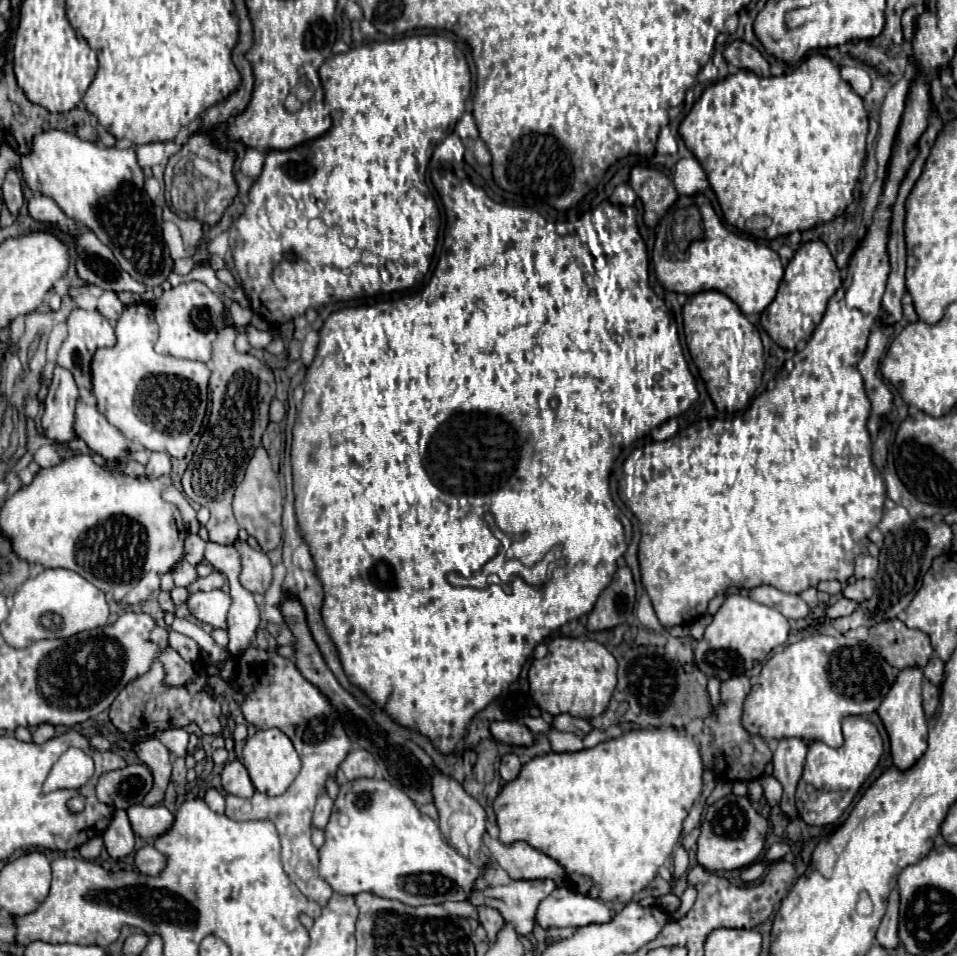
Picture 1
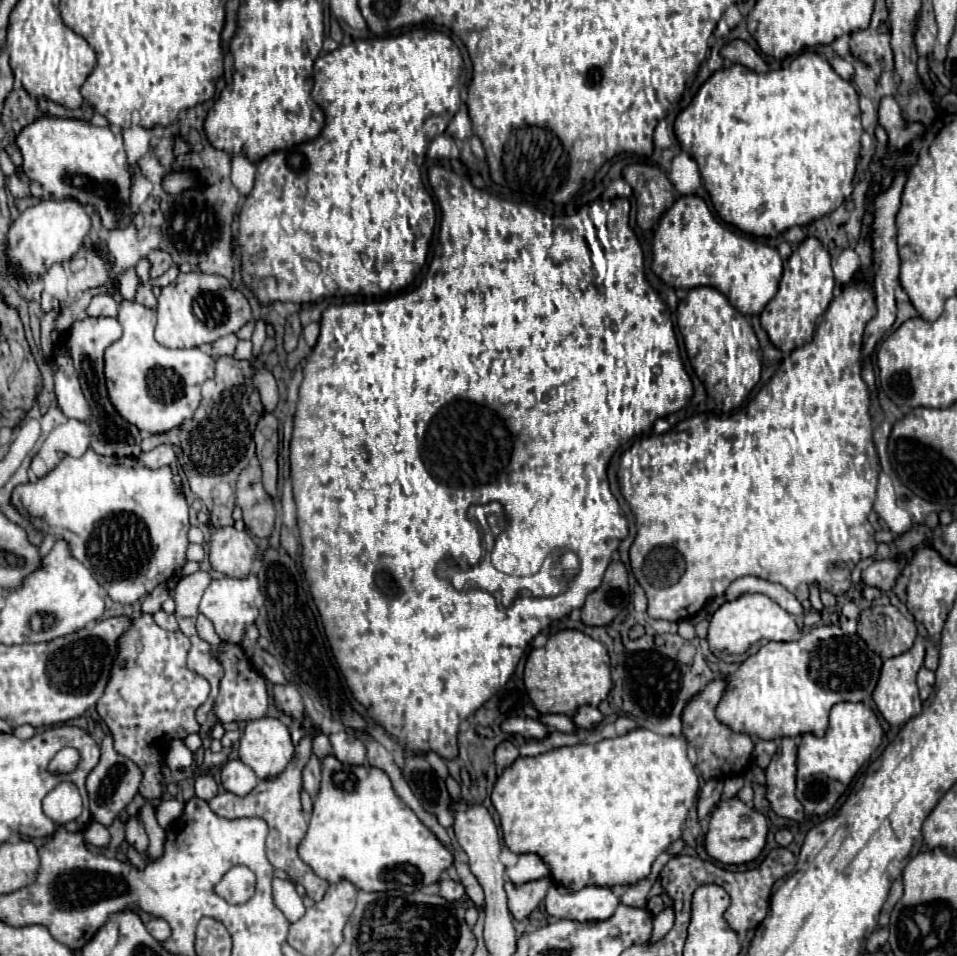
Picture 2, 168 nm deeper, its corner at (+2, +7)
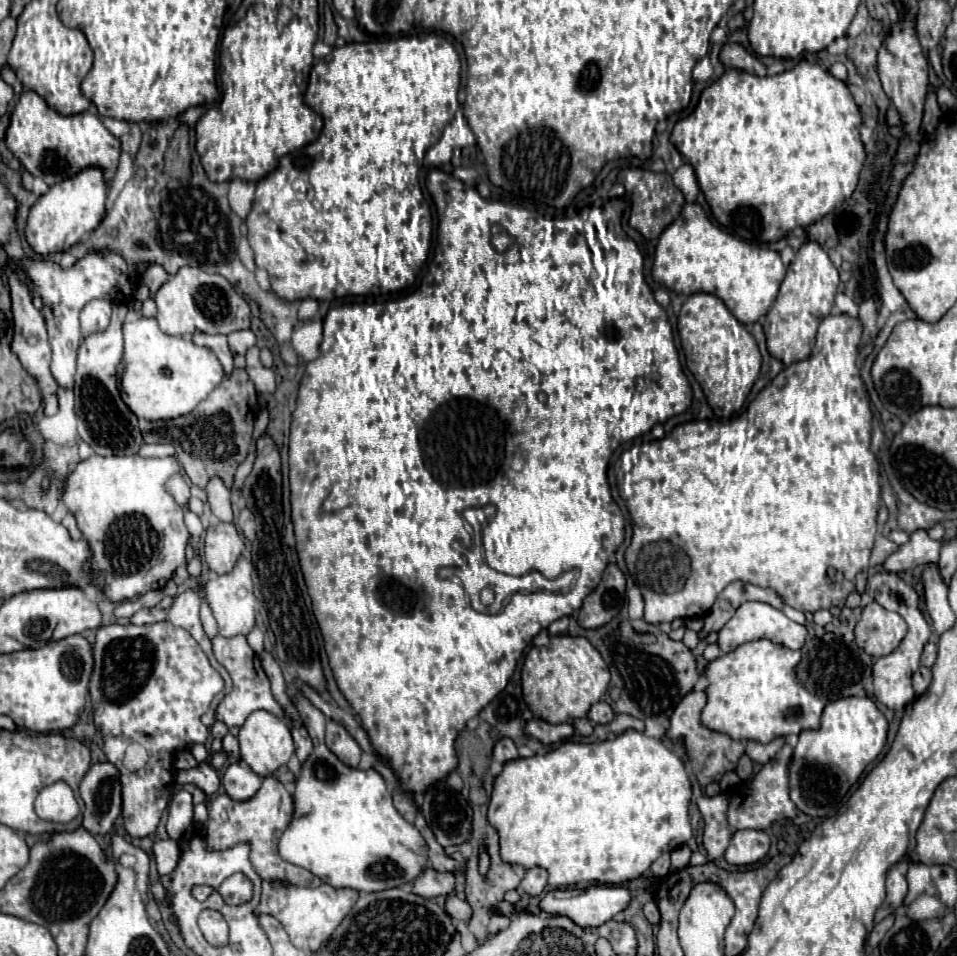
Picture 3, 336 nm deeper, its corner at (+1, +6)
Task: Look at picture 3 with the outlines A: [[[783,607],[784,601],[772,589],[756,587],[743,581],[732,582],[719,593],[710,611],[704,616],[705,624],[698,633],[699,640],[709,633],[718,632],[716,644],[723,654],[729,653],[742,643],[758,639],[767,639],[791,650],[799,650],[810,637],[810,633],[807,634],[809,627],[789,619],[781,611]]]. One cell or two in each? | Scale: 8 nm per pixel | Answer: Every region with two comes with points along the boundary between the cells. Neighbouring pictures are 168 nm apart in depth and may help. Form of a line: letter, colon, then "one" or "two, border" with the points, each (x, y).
A: two, border (780, 610), (766, 602), (756, 600), (745, 601), (734, 611), (718, 632)

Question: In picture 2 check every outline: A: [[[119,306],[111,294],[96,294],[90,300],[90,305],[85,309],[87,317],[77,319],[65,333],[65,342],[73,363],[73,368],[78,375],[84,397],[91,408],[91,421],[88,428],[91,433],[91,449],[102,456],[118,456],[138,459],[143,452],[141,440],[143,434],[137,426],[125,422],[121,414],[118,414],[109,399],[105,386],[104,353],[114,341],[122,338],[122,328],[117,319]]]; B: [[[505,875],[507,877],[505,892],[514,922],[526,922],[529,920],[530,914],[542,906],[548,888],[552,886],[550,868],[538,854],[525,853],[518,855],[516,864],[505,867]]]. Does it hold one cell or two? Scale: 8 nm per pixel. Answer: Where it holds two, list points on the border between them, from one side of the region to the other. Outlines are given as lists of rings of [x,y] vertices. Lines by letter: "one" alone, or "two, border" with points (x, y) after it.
A: two, border (87, 316), (111, 315), (116, 317)
B: two, border (549, 876), (542, 876), (522, 883), (515, 883), (509, 878), (507, 879)

